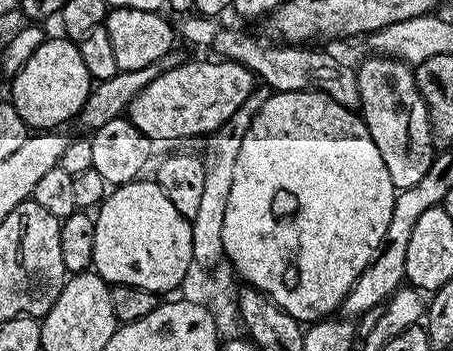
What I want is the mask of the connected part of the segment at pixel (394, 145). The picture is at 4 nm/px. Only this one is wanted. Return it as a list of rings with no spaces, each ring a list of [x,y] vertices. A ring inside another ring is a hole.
[[[372,54],[363,64],[358,64],[361,118],[369,129],[369,137],[377,145],[381,157],[399,191],[409,189],[429,173],[429,165],[437,154],[431,144],[431,122],[425,101],[417,89],[413,67],[400,59]]]

